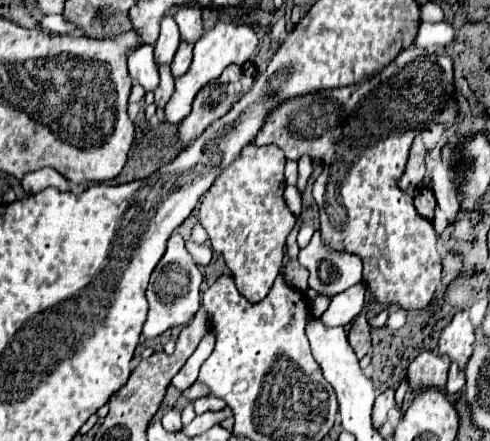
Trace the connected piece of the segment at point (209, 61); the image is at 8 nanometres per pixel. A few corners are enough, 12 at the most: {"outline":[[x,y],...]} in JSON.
{"outline":[[220,20],[194,44],[176,80],[166,122],[190,112],[196,92],[228,64],[242,66],[258,36],[244,20]]}

